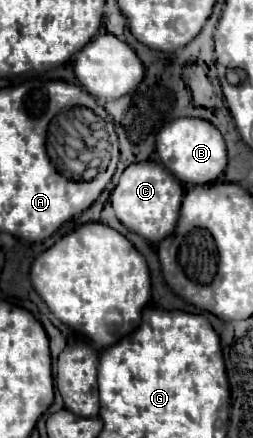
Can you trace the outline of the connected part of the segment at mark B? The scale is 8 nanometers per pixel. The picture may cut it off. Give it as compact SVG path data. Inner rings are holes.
M181 117L166 123L157 137L157 155L161 163L171 169L171 173L175 173L181 183L187 185L211 183L223 173L227 165L227 147L223 135L213 123L195 117Z

